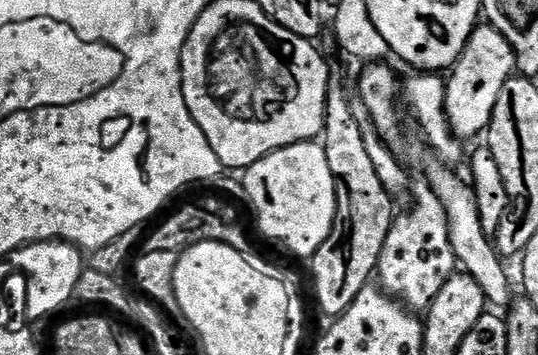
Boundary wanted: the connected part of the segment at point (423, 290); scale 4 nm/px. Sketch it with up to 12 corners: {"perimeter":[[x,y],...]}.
{"perimeter":[[431,190],[395,217],[379,287],[409,310],[448,288],[458,261]]}

